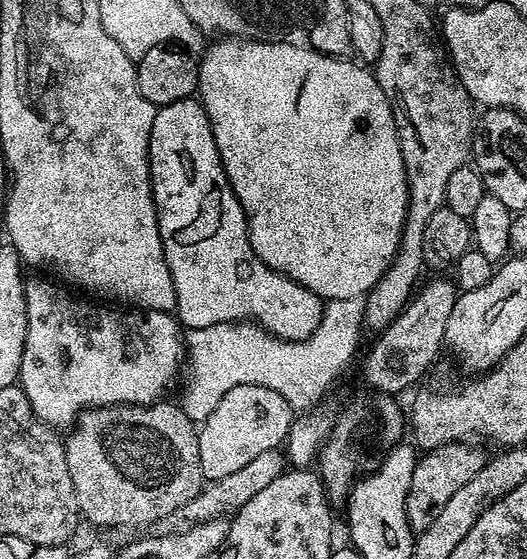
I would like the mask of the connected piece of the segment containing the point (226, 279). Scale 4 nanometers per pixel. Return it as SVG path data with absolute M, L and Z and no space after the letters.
M196 97L175 100L175 104L158 109L155 124L151 124L149 179L159 220L159 236L163 240L167 268L175 284L176 313L182 327L198 330L224 322L252 320L274 338L284 338L287 342L303 342L313 335L321 323L323 299L275 272L263 264L259 256L255 256L249 243L245 213L225 175L207 112Z

